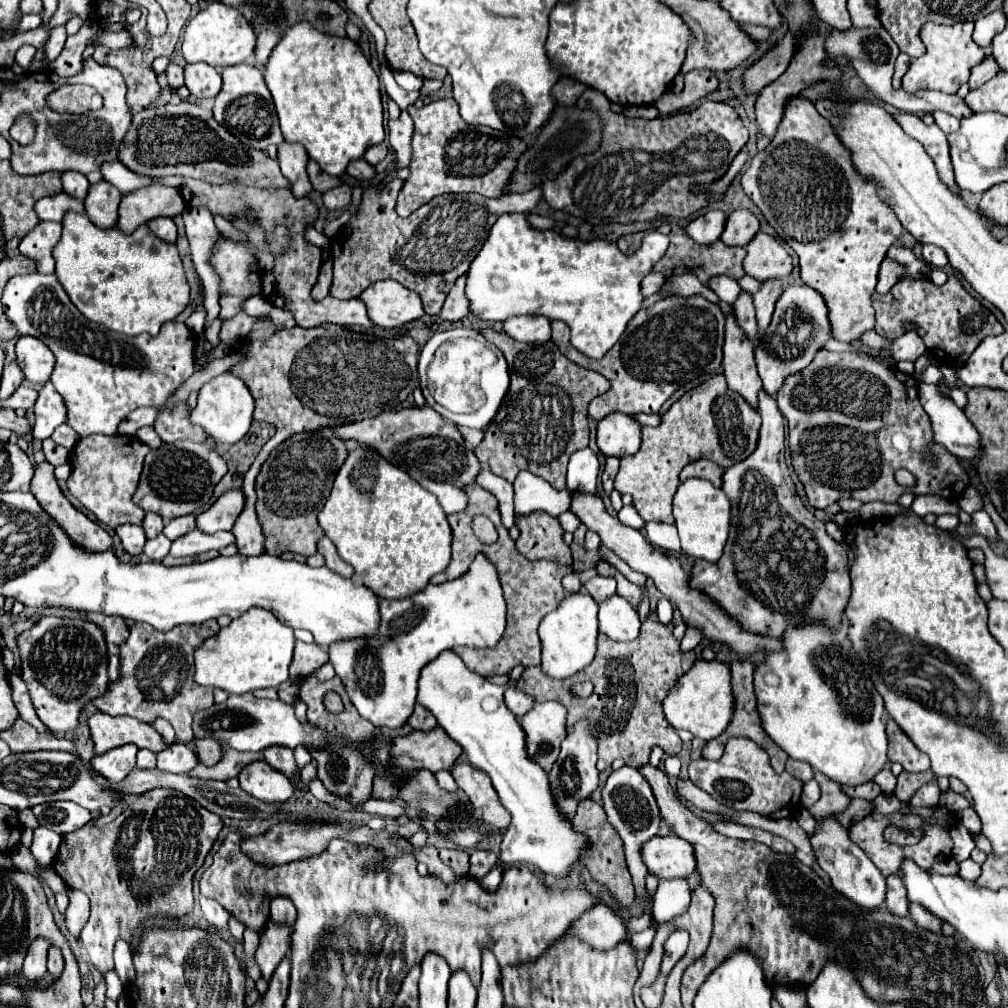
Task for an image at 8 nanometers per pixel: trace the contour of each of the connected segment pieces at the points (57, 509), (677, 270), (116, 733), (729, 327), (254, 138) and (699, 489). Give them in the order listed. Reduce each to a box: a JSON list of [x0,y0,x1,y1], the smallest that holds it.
[[31,461,113,551],[653,223,745,285],[89,713,169,755],[723,315,761,409],[213,63,283,151],[673,479,731,561]]

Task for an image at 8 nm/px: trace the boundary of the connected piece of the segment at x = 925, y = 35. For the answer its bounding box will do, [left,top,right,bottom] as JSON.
[903,23,987,93]

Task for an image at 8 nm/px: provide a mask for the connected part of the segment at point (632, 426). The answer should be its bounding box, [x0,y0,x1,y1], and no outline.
[597,413,641,457]

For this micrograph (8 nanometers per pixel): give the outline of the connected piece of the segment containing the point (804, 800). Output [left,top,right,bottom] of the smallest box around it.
[801,780,821,807]

